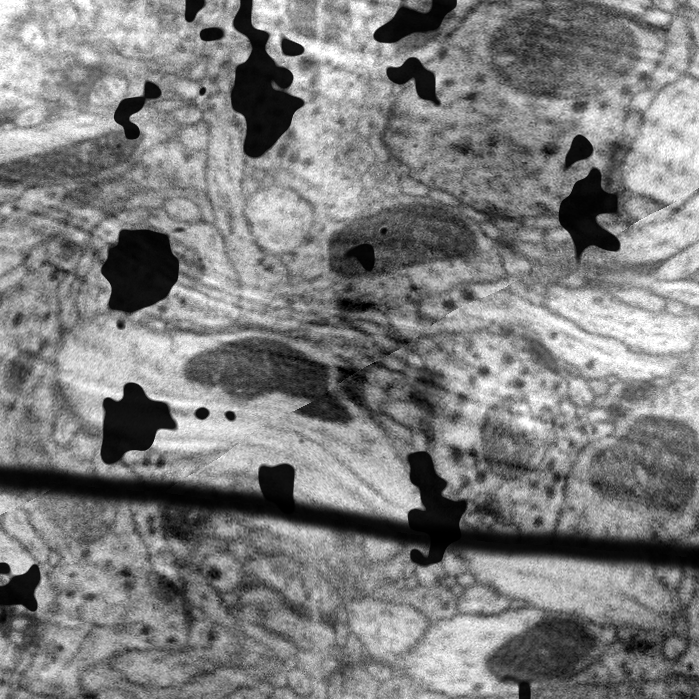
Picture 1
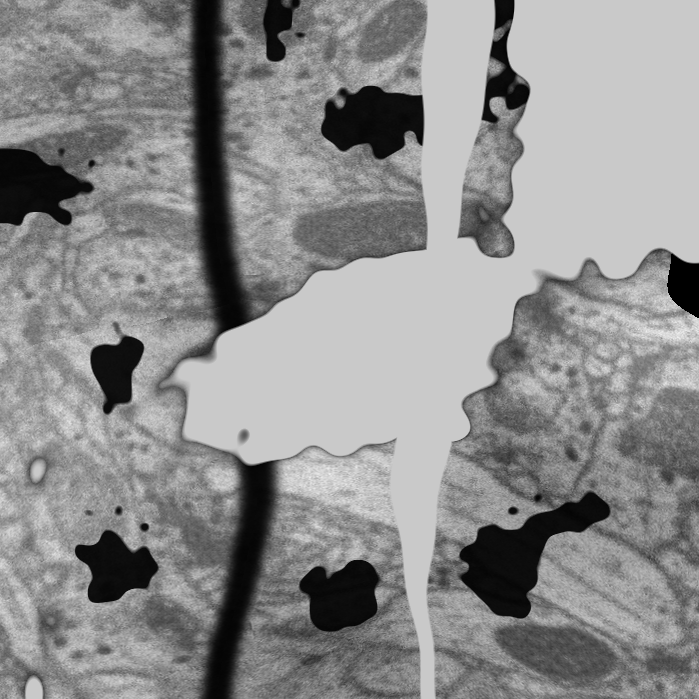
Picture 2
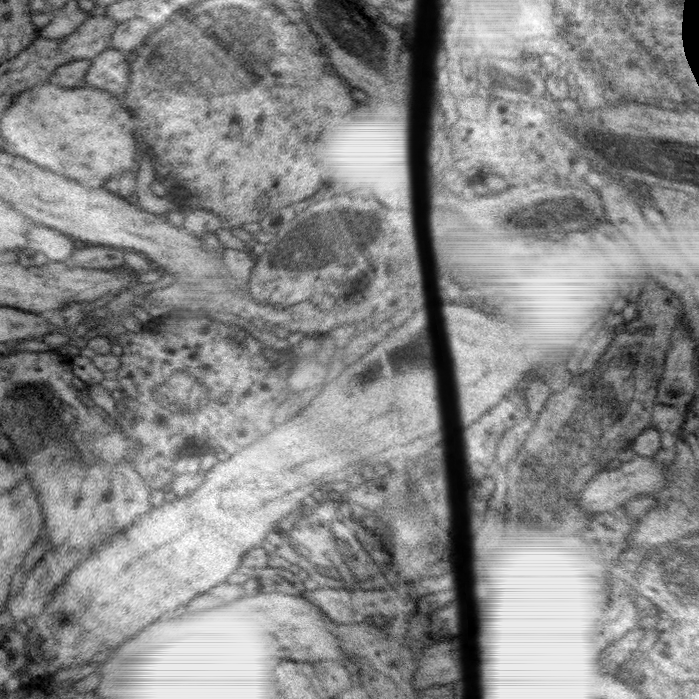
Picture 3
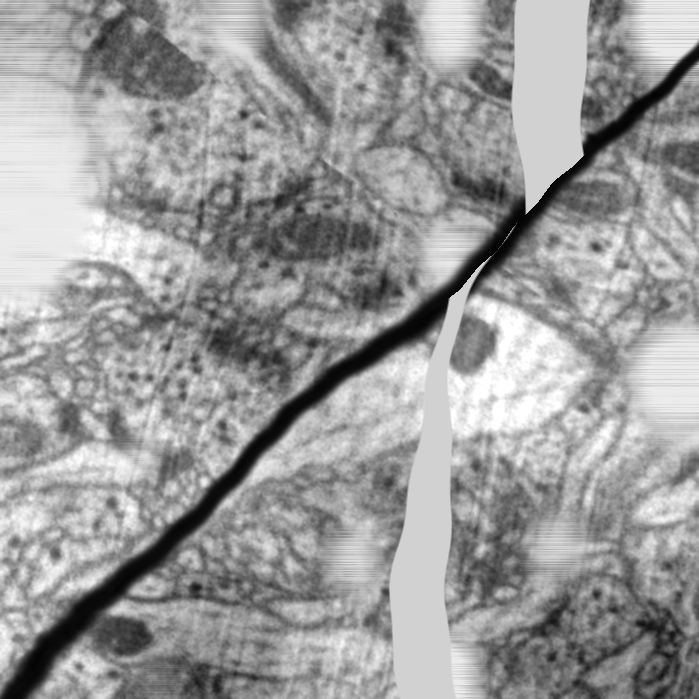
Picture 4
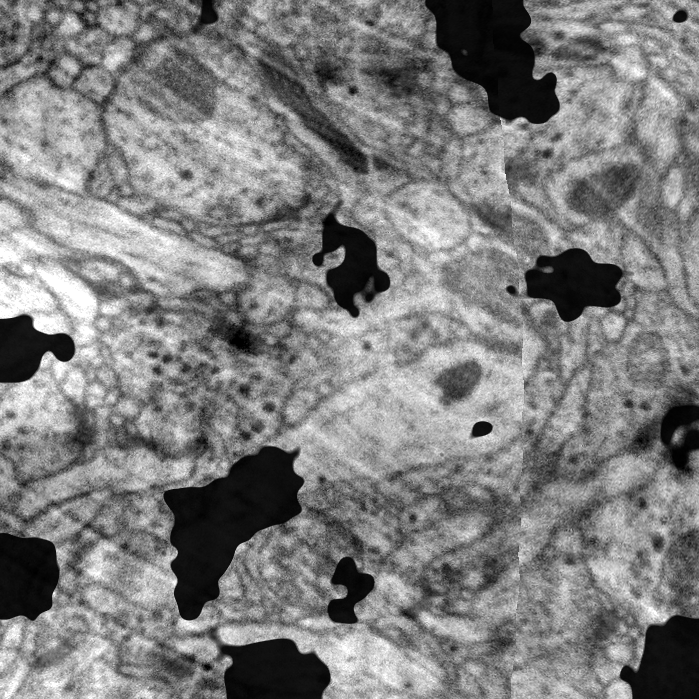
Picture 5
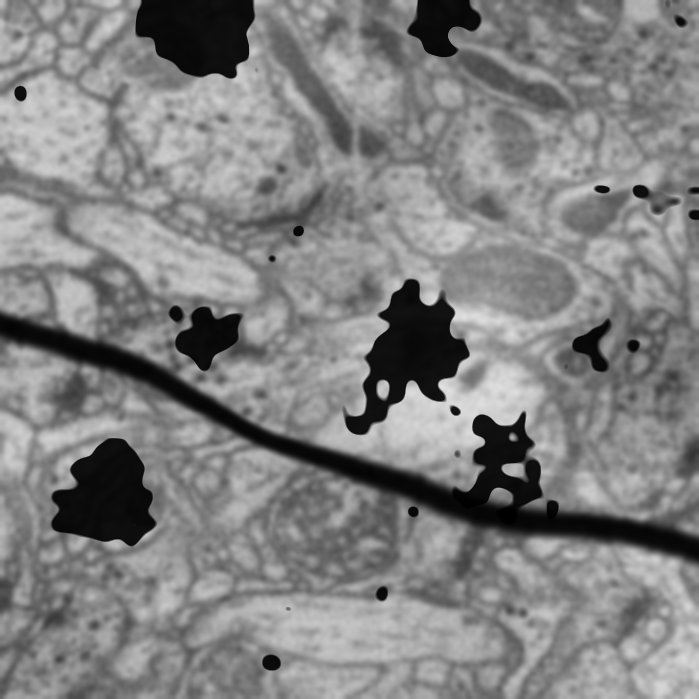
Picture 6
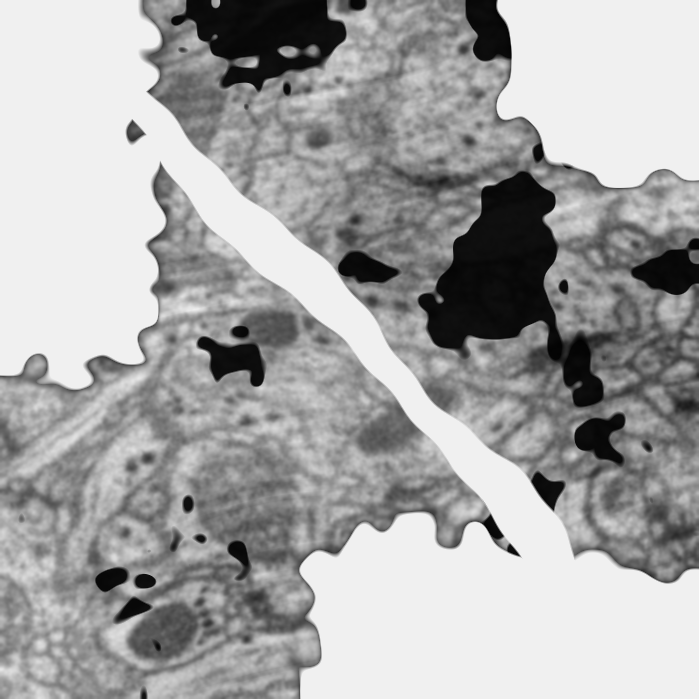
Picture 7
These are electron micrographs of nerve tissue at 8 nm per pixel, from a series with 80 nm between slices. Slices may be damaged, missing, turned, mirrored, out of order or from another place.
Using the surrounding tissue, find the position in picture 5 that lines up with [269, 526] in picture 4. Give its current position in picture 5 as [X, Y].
[301, 543]

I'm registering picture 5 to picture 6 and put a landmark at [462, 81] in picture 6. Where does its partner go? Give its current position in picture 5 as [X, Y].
[478, 101]

